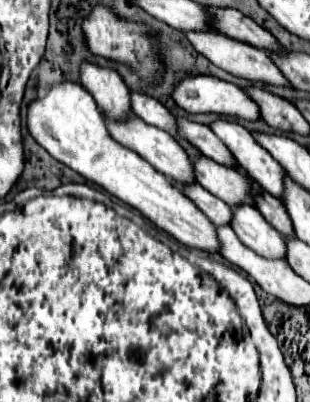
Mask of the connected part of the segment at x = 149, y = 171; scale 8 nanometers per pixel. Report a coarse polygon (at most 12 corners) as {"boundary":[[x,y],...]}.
{"boundary":[[64,81],[28,107],[54,159],[182,245],[220,253],[216,225],[112,139],[94,97]]}

